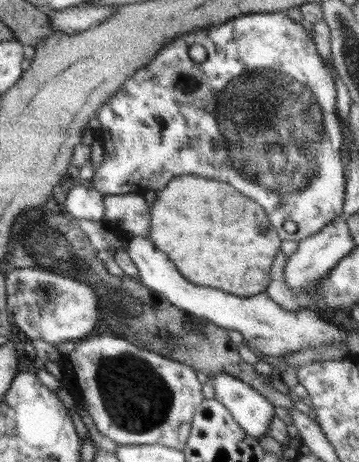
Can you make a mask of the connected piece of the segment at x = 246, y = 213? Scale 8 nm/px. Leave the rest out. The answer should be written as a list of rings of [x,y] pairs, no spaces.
[[[196,175],[173,178],[164,190],[157,192],[151,208],[151,226],[147,238],[175,262],[179,272],[189,282],[221,288],[238,297],[252,297],[266,291],[272,281],[271,264],[282,243],[276,228],[257,202],[225,182]]]

